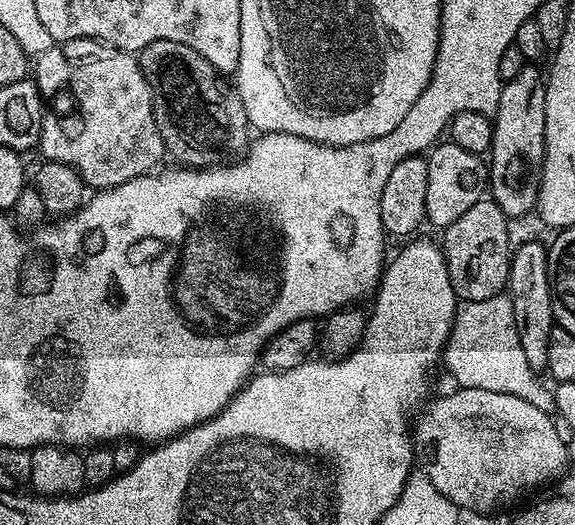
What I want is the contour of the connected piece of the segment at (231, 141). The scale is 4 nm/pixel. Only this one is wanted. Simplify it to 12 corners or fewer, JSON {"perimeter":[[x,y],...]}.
{"perimeter":[[184,43],[137,54],[166,152],[209,167],[247,148],[237,88]]}

